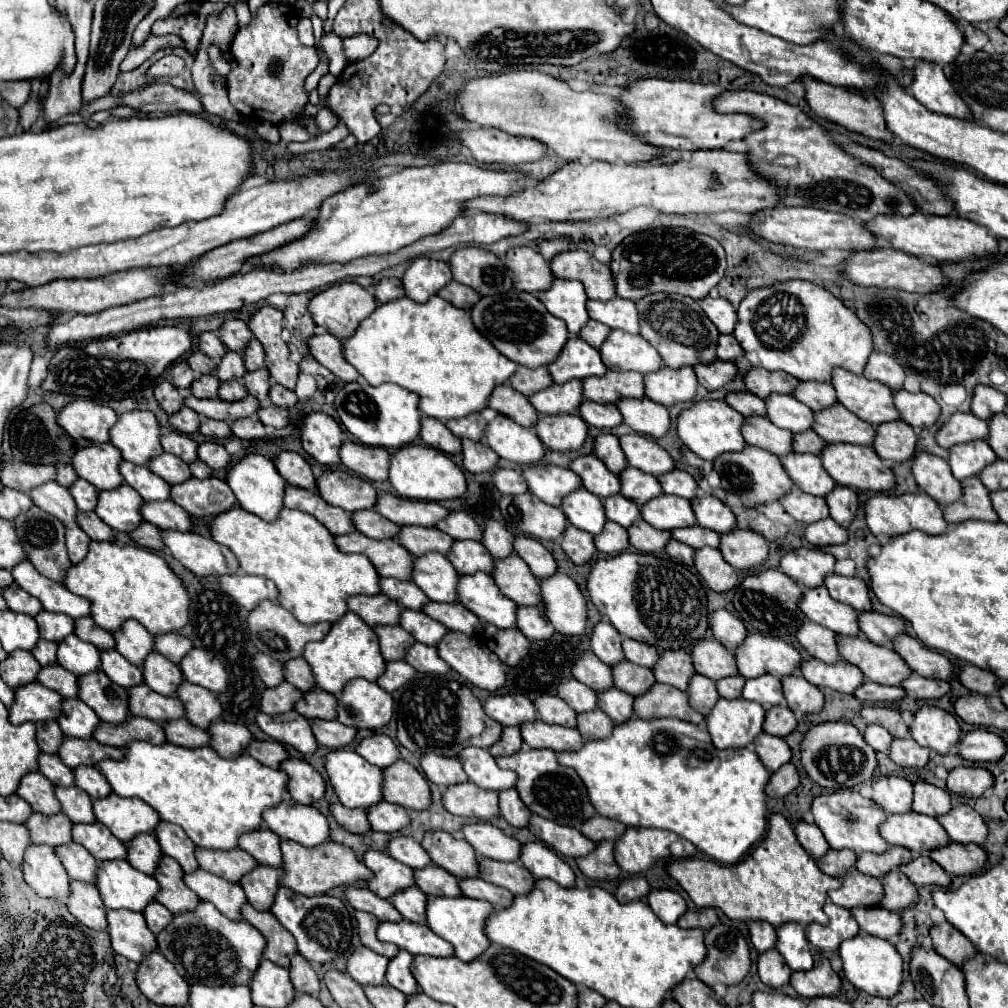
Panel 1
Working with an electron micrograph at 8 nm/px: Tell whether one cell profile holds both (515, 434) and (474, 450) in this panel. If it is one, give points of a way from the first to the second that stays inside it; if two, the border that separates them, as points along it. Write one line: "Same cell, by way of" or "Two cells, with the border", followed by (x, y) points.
Two cells, with the border (484, 440), (487, 440), (489, 447), (491, 447), (491, 449), (493, 449), (493, 451), (495, 451), (497, 455), (499, 455), (502, 461)

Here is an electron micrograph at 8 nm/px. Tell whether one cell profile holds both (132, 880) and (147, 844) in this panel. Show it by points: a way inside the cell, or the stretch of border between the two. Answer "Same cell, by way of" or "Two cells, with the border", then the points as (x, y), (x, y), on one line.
Two cells, with the border (126, 860), (136, 870), (142, 871), (147, 875), (154, 876)

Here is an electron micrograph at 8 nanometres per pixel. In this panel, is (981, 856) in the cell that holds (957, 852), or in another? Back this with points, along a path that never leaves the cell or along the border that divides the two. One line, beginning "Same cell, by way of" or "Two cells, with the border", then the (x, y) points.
Same cell, by way of (971, 863)

